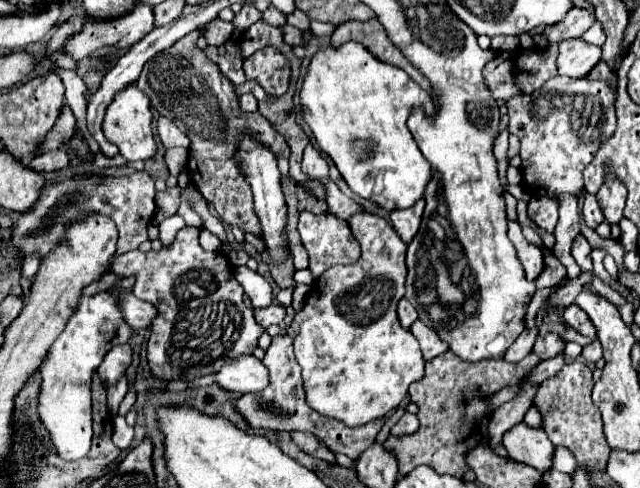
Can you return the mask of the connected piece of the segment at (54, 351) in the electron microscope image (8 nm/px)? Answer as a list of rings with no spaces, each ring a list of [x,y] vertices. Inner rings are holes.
[[[118,289],[100,291],[92,297],[80,295],[64,331],[44,355],[40,365],[42,381],[38,393],[38,419],[48,431],[50,441],[62,461],[76,461],[88,453],[92,439],[92,375],[96,373],[104,355],[114,345],[128,343],[132,335],[132,327],[122,317]]]

